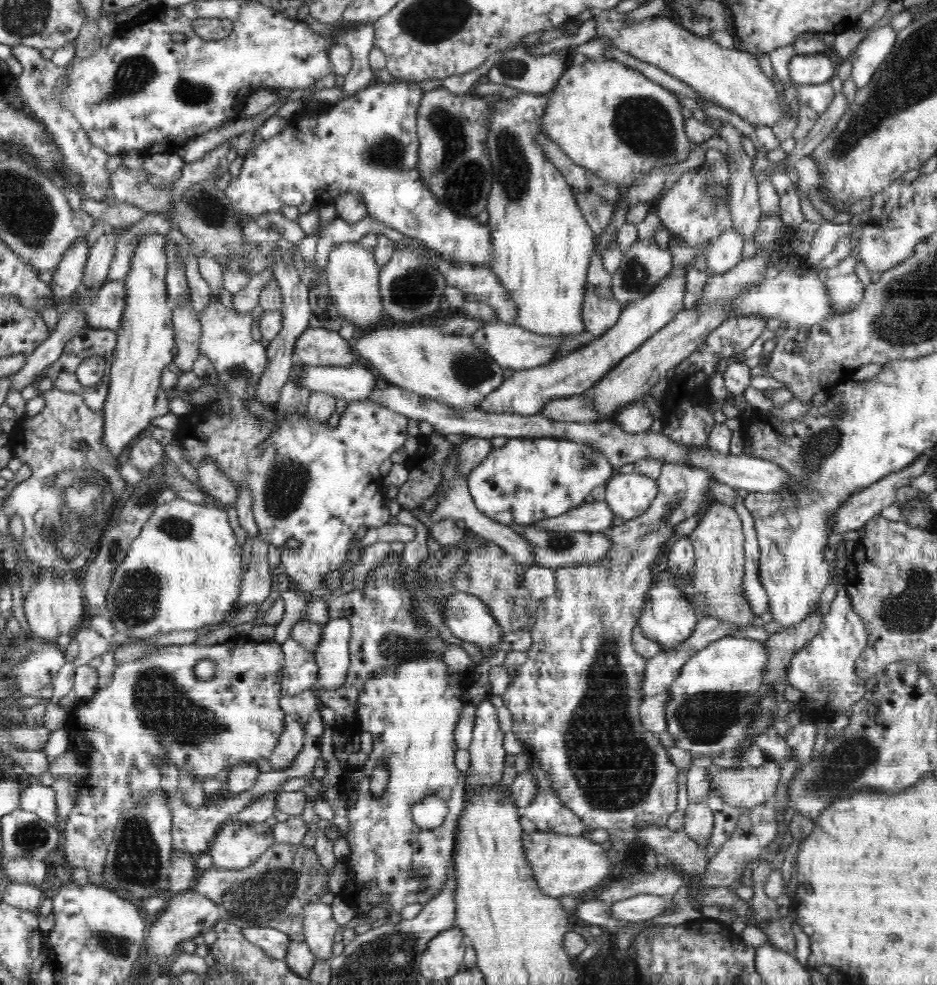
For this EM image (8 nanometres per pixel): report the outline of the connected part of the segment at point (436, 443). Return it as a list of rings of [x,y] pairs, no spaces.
[[[437,431],[419,437],[419,449],[404,462],[409,469],[409,476],[396,497],[400,506],[420,508],[437,492],[436,488],[441,484],[442,467],[456,447],[458,445]]]

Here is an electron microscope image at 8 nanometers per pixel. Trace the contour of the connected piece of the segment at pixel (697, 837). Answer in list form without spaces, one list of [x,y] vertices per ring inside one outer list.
[[[707,801],[689,802],[685,811],[683,831],[698,844],[705,846],[713,829],[713,812]]]

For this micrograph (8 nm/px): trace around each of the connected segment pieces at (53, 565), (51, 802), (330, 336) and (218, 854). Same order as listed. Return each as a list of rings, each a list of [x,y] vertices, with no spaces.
[[[38,376],[32,380],[32,384],[36,389],[37,396],[41,396],[44,399],[44,408],[34,416],[24,417],[18,420],[15,427],[9,434],[9,442],[6,446],[11,449],[11,453],[14,458],[19,458],[22,464],[28,464],[30,466],[30,472],[32,472],[29,479],[22,481],[12,492],[8,493],[8,496],[4,499],[4,513],[7,515],[8,519],[12,518],[12,515],[20,515],[24,524],[24,537],[23,537],[23,549],[27,552],[27,558],[33,565],[33,574],[35,574],[36,583],[38,582],[38,576],[42,574],[42,570],[50,568],[57,574],[57,576],[64,576],[66,572],[73,572],[77,576],[77,580],[82,579],[82,574],[88,560],[90,560],[90,555],[94,552],[94,546],[100,542],[100,537],[104,533],[104,530],[108,528],[108,522],[110,518],[115,514],[116,508],[123,501],[126,500],[129,491],[132,490],[132,486],[128,486],[126,481],[120,476],[118,472],[117,464],[120,459],[112,458],[111,454],[104,448],[102,444],[102,437],[104,434],[104,415],[103,411],[97,411],[90,408],[81,396],[77,394],[61,391],[58,389],[50,389],[46,392],[38,391],[37,386],[39,384],[41,377]]]
[[[32,783],[21,792],[20,808],[38,815],[42,820],[58,827],[58,813],[54,790],[40,783]]]
[[[308,327],[294,343],[295,359],[307,367],[326,365],[354,365],[362,360],[358,357],[352,342],[340,337],[338,332],[327,328]]]
[[[235,816],[223,822],[209,844],[213,866],[238,870],[252,866],[275,840],[273,829],[265,822],[240,822]]]

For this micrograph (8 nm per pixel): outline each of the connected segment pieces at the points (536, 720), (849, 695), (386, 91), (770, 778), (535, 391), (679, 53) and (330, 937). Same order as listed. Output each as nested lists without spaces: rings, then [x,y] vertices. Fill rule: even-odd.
[[[662,462],[656,480],[659,492],[650,508],[638,519],[604,531],[613,543],[607,558],[555,570],[556,590],[536,608],[528,660],[517,666],[517,675],[511,677],[510,686],[502,694],[504,706],[512,715],[513,733],[538,758],[541,769],[550,776],[550,790],[556,791],[562,803],[582,819],[587,835],[597,828],[608,831],[613,844],[611,850],[617,850],[619,858],[612,879],[623,877],[629,866],[638,866],[640,871],[646,849],[650,846],[638,842],[637,828],[646,823],[664,827],[676,811],[679,768],[668,757],[658,733],[642,727],[640,704],[647,659],[634,651],[632,634],[652,584],[653,569],[661,562],[666,543],[678,524],[707,506],[710,479],[714,478],[703,468]]]
[[[844,584],[838,587],[834,600],[830,603],[829,611],[823,616],[819,634],[810,640],[806,648],[802,648],[790,659],[786,680],[794,688],[802,691],[800,702],[811,704],[811,712],[820,706],[832,710],[831,715],[844,714],[852,716],[852,708],[858,700],[864,698],[869,690],[864,679],[855,673],[855,662],[869,644],[869,633],[858,613],[852,609],[850,597]],[[821,686],[828,686],[829,692],[820,691]]]
[[[398,82],[390,85],[376,83],[369,85],[367,88],[364,88],[364,90],[358,92],[358,94],[350,96],[350,98],[338,101],[328,112],[324,112],[324,114],[304,118],[302,113],[299,112],[300,126],[298,126],[298,124],[289,124],[280,134],[269,139],[263,139],[260,144],[256,145],[256,147],[246,155],[240,174],[235,179],[230,180],[225,194],[232,208],[234,208],[234,213],[236,213],[236,217],[238,217],[238,223],[241,224],[241,222],[239,222],[241,218],[256,218],[256,216],[262,216],[262,214],[266,214],[267,212],[278,212],[281,208],[284,208],[284,206],[310,204],[310,206],[314,207],[323,204],[326,199],[336,200],[336,198],[346,196],[348,192],[351,192],[359,196],[359,198],[365,202],[367,214],[374,218],[374,220],[385,224],[388,228],[393,228],[409,236],[409,238],[416,238],[422,241],[429,252],[451,263],[458,263],[459,265],[468,263],[468,265],[482,265],[489,268],[491,265],[491,248],[493,242],[491,239],[491,232],[488,230],[487,225],[479,223],[476,217],[468,218],[467,216],[458,216],[454,212],[444,209],[438,202],[436,196],[434,196],[434,193],[432,193],[431,188],[422,180],[417,170],[420,146],[417,133],[417,110],[420,106],[422,96],[424,96],[424,93],[422,93],[422,89],[420,89],[418,82]]]
[[[769,759],[760,767],[744,765],[743,768],[725,768],[711,764],[706,767],[707,774],[712,778],[710,790],[716,789],[722,793],[722,799],[734,807],[752,808],[756,804],[771,802],[775,800],[774,792],[780,782],[780,764]]]
[[[678,267],[664,280],[656,284],[656,288],[649,296],[641,300],[625,304],[621,315],[608,332],[602,333],[600,338],[591,340],[587,345],[580,347],[568,356],[550,361],[534,368],[516,371],[509,379],[493,390],[485,400],[480,402],[480,408],[489,413],[520,413],[532,415],[541,413],[542,408],[556,398],[584,395],[594,384],[598,384],[606,372],[610,372],[622,358],[636,352],[648,338],[657,330],[664,328],[674,317],[684,309],[685,298],[685,270]]]
[[[608,8],[594,15],[597,23],[597,36],[611,39],[616,48],[640,61],[656,65],[669,75],[691,86],[706,101],[712,102],[734,114],[738,114],[742,120],[755,124],[755,126],[774,126],[780,122],[780,118],[786,114],[788,104],[784,102],[774,86],[773,80],[770,80],[760,68],[757,58],[750,52],[742,52],[736,48],[729,50],[722,48],[720,44],[710,39],[702,39],[690,31],[686,31],[682,25],[677,23],[671,16],[652,17],[645,19],[638,24],[629,24],[626,22],[627,14],[618,14],[613,8]]]
[[[318,901],[303,906],[304,941],[317,959],[334,958],[332,944],[337,932],[340,928],[332,917],[331,905]]]

